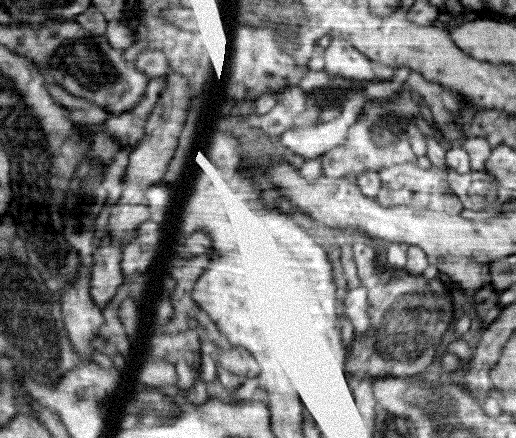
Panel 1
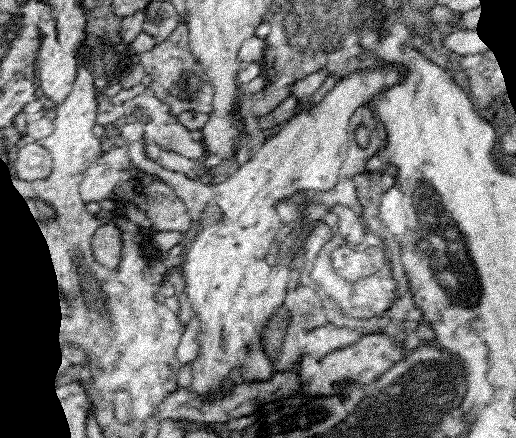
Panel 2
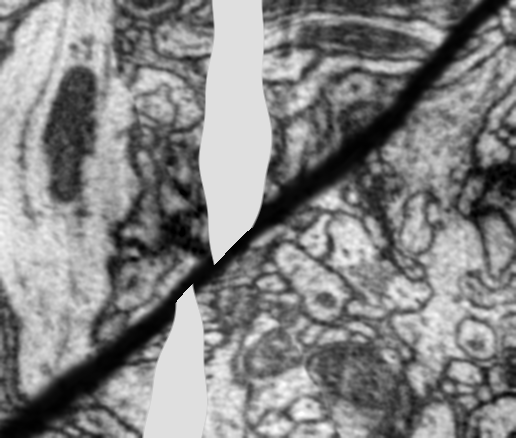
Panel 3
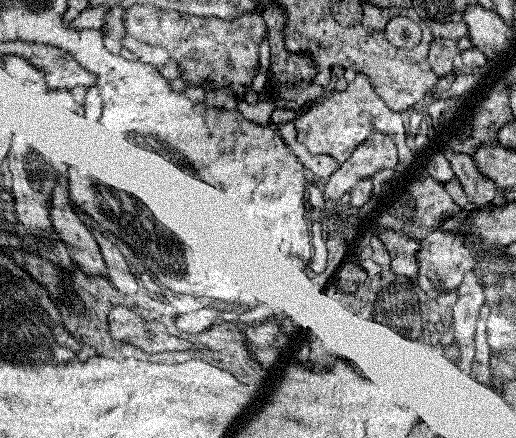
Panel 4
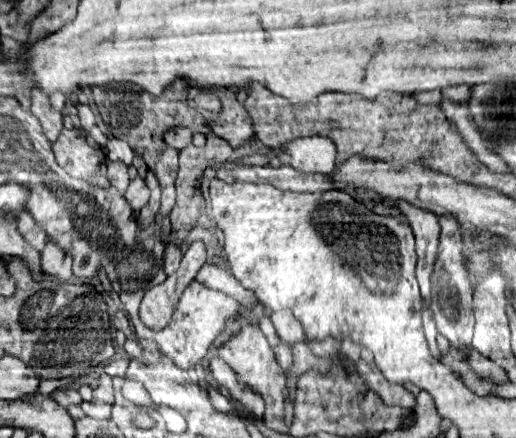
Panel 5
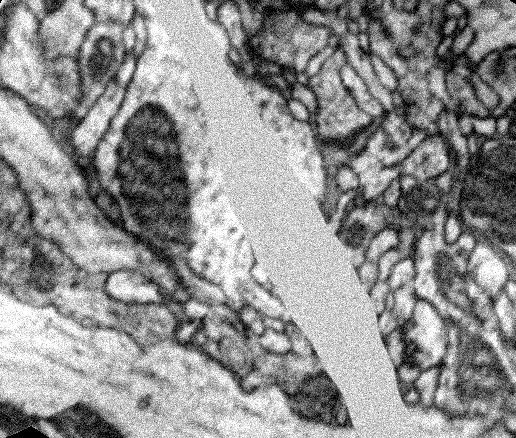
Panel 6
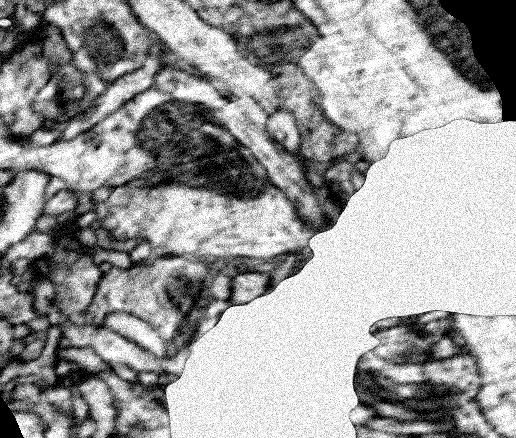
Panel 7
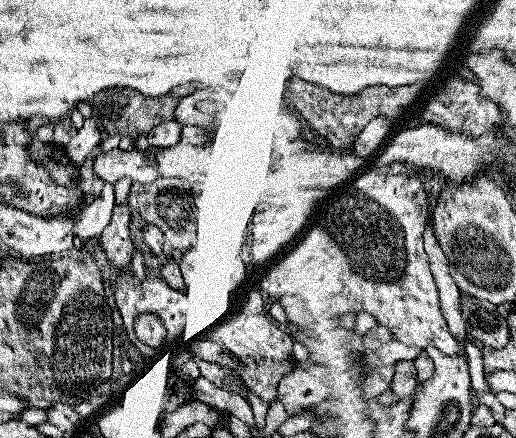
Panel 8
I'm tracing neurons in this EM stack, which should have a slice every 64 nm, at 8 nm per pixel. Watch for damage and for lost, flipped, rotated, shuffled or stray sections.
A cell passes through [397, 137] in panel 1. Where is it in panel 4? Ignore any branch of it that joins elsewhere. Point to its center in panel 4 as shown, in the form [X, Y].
[378, 152]

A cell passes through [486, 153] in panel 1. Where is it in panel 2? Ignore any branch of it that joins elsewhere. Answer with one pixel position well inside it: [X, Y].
[130, 26]

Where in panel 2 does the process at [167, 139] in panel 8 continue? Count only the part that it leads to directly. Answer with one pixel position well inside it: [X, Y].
[304, 90]

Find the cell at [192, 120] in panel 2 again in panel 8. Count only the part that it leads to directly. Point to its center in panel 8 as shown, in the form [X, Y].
[172, 274]

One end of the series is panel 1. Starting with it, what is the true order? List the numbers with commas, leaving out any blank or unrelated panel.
1, 2, 3, 4, 5, 6, 7, 8

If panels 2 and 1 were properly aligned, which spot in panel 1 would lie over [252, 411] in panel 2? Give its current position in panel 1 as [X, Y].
[133, 158]

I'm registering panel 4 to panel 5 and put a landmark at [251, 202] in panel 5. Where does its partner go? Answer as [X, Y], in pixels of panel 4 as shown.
[277, 233]

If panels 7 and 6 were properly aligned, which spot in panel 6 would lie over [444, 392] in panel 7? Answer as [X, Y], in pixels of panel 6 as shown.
[468, 377]

